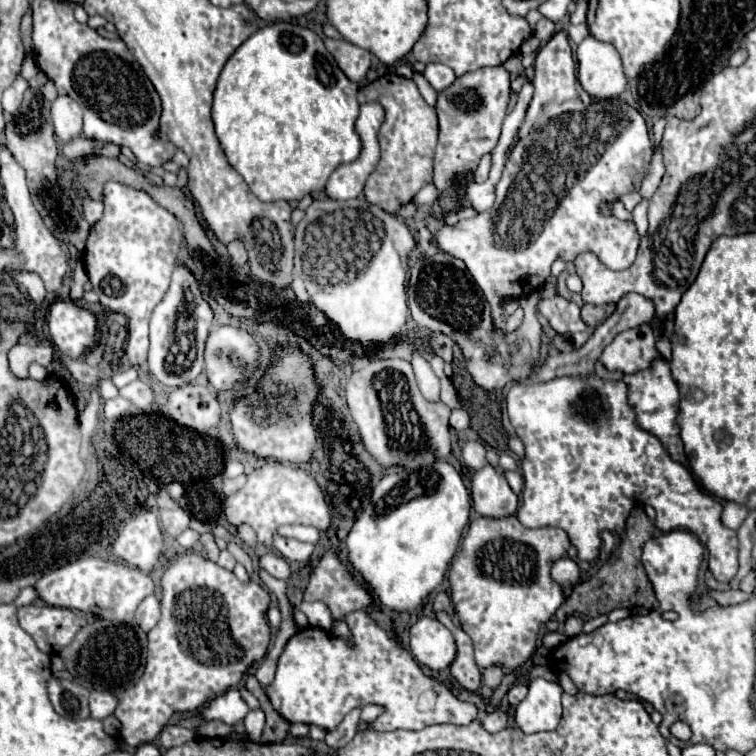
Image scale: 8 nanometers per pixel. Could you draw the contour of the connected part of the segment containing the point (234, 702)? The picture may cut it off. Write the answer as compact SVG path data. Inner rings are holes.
M229 690L217 698L213 698L209 702L209 706L205 706L203 714L197 716L197 718L189 718L189 720L181 720L179 726L185 726L185 728L197 728L203 720L221 720L229 726L241 722L248 713L248 706L246 705L239 690Z

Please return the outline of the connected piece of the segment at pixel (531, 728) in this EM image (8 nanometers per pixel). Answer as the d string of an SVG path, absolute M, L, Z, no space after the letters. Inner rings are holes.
M545 678L529 682L527 698L515 708L515 722L525 734L547 732L561 720L561 686Z

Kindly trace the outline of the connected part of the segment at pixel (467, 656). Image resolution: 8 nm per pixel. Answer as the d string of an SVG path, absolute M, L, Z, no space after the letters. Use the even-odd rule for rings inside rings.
M451 628L457 642L457 658L451 664L451 676L465 690L477 692L481 686L481 672L473 660L473 644L471 638L461 628Z

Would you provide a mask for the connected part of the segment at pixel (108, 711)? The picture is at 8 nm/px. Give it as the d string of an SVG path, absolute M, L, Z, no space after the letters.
M93 690L89 694L89 712L91 712L91 718L103 720L103 718L111 716L115 706L117 706L117 698L113 694L109 694L109 692Z

